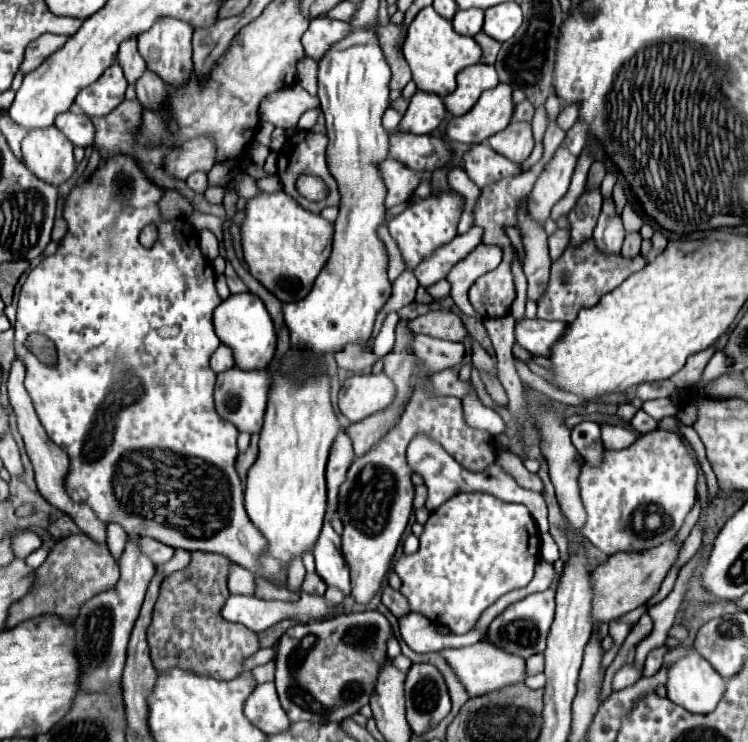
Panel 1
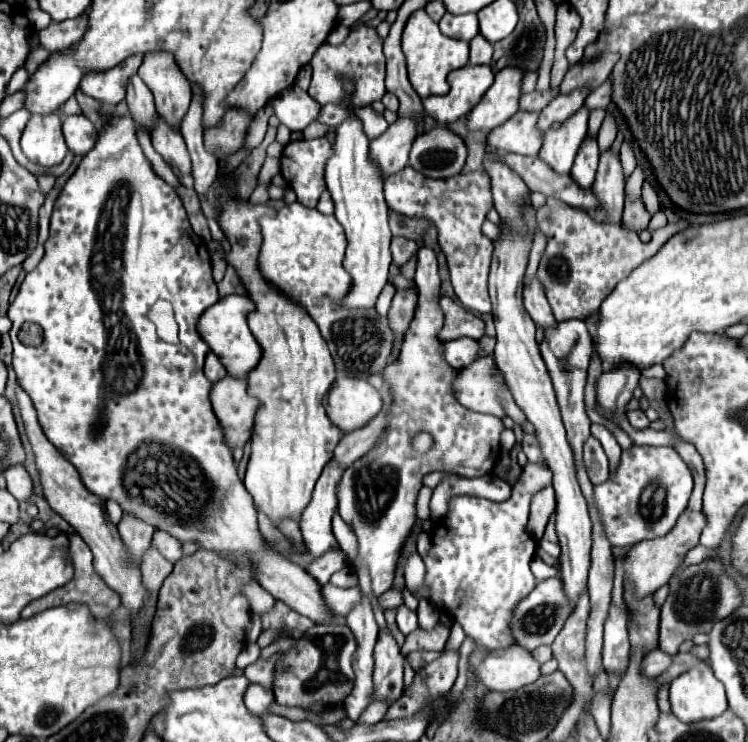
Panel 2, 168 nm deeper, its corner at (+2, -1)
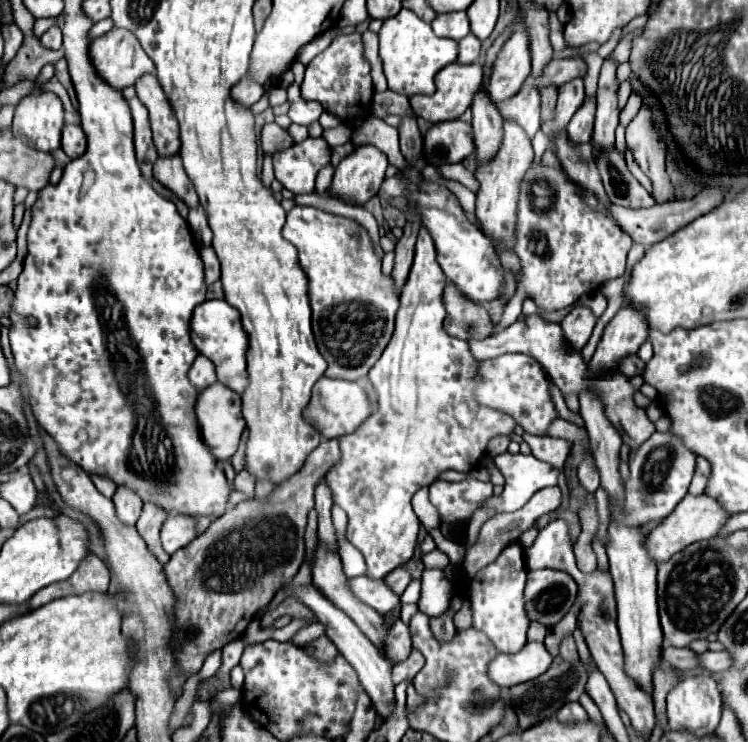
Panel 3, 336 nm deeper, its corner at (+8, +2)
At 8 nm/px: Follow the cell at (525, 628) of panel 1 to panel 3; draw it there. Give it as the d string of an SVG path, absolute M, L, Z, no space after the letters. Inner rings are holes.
M528 570L524 598L530 620L552 626L574 604L576 582L562 570Z

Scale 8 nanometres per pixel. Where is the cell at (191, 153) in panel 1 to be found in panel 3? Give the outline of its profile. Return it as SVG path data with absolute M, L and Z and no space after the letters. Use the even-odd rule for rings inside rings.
M244 76L232 90L234 100L242 102L244 106L256 104L262 98L262 94L264 94L264 88L256 80L250 80L250 76Z

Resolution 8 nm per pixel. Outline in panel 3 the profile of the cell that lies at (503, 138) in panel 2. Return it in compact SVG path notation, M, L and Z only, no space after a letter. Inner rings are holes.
M524 84L518 94L498 104L498 110L502 118L516 120L530 138L540 130L540 94L530 84Z

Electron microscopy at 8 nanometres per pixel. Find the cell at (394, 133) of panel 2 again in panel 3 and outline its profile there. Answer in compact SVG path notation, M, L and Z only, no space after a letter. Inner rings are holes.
M360 146L336 166L326 194L342 198L354 206L364 206L378 194L386 168L386 154L382 154L376 146Z

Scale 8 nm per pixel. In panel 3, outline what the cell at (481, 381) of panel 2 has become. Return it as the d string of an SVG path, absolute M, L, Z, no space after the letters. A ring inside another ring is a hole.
M518 352L492 358L480 364L478 374L484 378L484 382L480 382L476 388L476 398L480 404L512 414L528 434L548 436L548 428L558 418L558 412L550 396L550 380L544 376L542 366L532 356Z

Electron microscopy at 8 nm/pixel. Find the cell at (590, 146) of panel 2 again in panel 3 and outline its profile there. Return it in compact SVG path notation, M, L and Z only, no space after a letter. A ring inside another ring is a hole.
M588 98L584 100L582 108L578 108L578 112L572 116L570 124L568 124L568 138L576 144L580 142L590 142L592 138L592 128L594 128L594 112L596 112L596 100Z

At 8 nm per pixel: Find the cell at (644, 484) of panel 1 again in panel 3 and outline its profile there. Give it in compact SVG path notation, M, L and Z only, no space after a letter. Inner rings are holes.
M654 432L638 450L630 452L630 478L624 484L624 508L622 508L622 524L640 526L652 520L664 520L676 504L686 496L688 484L694 476L696 452L690 452L682 444L682 438L672 432Z

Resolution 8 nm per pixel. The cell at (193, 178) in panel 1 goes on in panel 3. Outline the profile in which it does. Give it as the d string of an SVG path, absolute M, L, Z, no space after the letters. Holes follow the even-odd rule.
M198 206L198 208L194 208L194 210L190 212L188 222L190 222L190 226L192 226L194 230L200 232L202 244L210 246L210 244L212 244L212 230L210 230L210 226L208 226L208 220L206 220L206 214L204 214L204 208L202 208L202 206Z

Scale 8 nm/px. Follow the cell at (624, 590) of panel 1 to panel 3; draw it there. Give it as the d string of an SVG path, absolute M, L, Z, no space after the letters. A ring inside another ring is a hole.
M686 494L682 498L682 502L674 508L674 512L662 524L658 524L650 532L650 536L646 540L646 548L648 548L650 556L656 562L664 562L672 554L680 552L682 548L686 548L692 542L696 542L696 540L708 540L708 538L716 536L720 532L722 524L726 524L726 520L728 520L726 512L722 512L722 506L714 498L710 498L706 494L702 494L702 496L690 496L690 494Z

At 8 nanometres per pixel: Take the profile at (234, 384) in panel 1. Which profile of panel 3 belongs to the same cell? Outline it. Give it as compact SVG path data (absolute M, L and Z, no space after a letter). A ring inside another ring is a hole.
M216 382L216 384L212 384L210 388L206 388L198 394L196 416L198 416L198 426L200 426L200 432L202 432L202 440L210 448L212 456L216 460L232 458L232 454L238 450L240 436L242 436L242 430L246 426L244 418L242 418L240 396L236 392L232 392L230 388L226 388L224 384Z

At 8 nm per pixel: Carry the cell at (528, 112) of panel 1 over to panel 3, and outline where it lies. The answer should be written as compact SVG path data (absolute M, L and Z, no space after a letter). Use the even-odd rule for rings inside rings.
M578 56L574 58L562 58L562 60L552 60L546 70L544 70L544 76L540 78L528 78L526 82L532 84L532 86L548 86L548 84L556 84L556 86L562 86L578 76L584 76L586 74L586 62Z

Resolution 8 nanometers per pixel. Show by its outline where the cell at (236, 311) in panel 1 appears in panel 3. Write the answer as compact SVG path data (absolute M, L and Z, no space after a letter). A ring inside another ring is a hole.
M206 300L198 308L194 308L192 320L190 320L190 336L194 340L194 348L210 358L216 366L218 382L226 384L228 388L234 388L234 392L242 394L248 384L248 372L246 372L246 348L248 338L240 324L240 314L236 308L232 308L226 300Z

